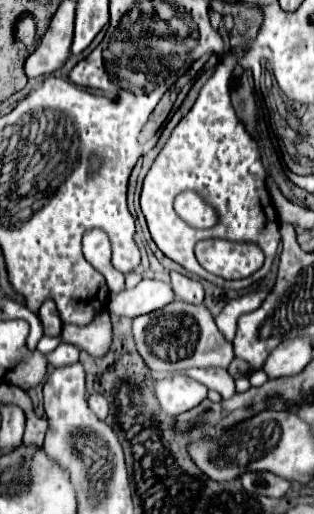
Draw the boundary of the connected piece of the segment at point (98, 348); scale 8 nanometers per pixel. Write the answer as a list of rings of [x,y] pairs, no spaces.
[[[108,311],[98,313],[96,319],[86,327],[64,325],[62,341],[84,349],[92,357],[104,357],[112,345],[112,323]]]

